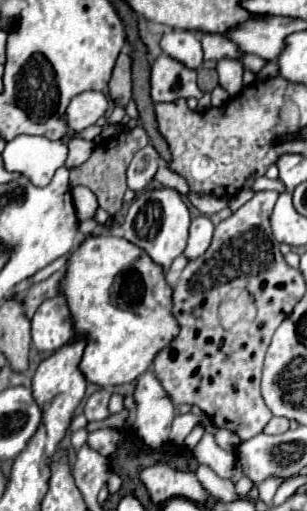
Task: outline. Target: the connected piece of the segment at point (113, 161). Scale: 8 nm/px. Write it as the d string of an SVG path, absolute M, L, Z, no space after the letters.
M143 128L123 130L121 134L99 142L87 162L83 162L81 166L75 166L75 168L69 170L71 172L69 184L71 186L87 186L87 188L91 188L97 194L101 208L115 216L123 206L123 194L127 190L127 176L125 176L127 166L129 166L131 158L135 156L135 152L141 150L145 144L147 144L147 134L145 134Z

